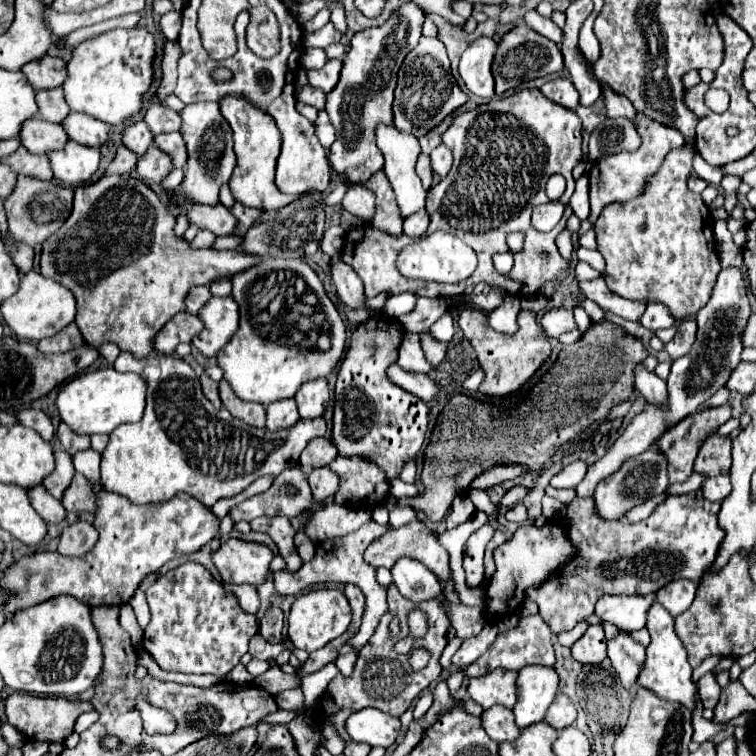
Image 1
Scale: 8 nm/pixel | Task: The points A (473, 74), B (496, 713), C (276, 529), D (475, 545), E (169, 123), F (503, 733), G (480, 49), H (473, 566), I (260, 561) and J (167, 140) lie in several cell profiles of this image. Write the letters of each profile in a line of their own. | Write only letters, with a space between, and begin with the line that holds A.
A G
B F
C
D H
E
I
J

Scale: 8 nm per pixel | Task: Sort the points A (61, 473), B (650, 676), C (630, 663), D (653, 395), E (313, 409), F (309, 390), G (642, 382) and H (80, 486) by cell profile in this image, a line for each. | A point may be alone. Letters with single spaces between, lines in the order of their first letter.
A
B
C
D G
E F
H

